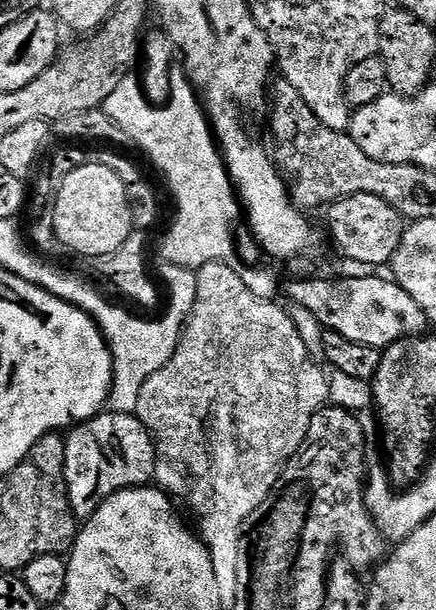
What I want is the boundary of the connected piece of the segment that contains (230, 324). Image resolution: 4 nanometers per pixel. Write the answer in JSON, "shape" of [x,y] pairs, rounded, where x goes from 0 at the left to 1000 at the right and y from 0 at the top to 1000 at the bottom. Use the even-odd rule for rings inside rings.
{"shape":[[[493,428],[454,443],[450,503],[440,513],[411,569],[392,593],[369,608],[360,608],[333,628],[333,634],[319,649],[319,669],[314,682],[328,690],[333,702],[353,716],[362,731],[362,774],[360,795],[385,815],[404,823],[431,828],[456,846],[454,879],[468,893],[484,903],[484,915],[493,930],[493,941],[505,961],[523,962],[548,946],[548,911],[557,907],[557,859],[573,841],[585,841],[603,826],[610,830],[624,820],[622,807],[640,795],[658,761],[674,757],[688,748],[690,738],[704,730],[709,700],[718,687],[732,679],[732,672],[752,662],[750,649],[759,638],[750,633],[750,618],[732,607],[734,593],[716,585],[700,569],[700,561],[683,548],[683,539],[665,521],[656,505],[628,500],[610,493],[610,485],[596,484],[539,441],[528,441],[528,433]]]}

